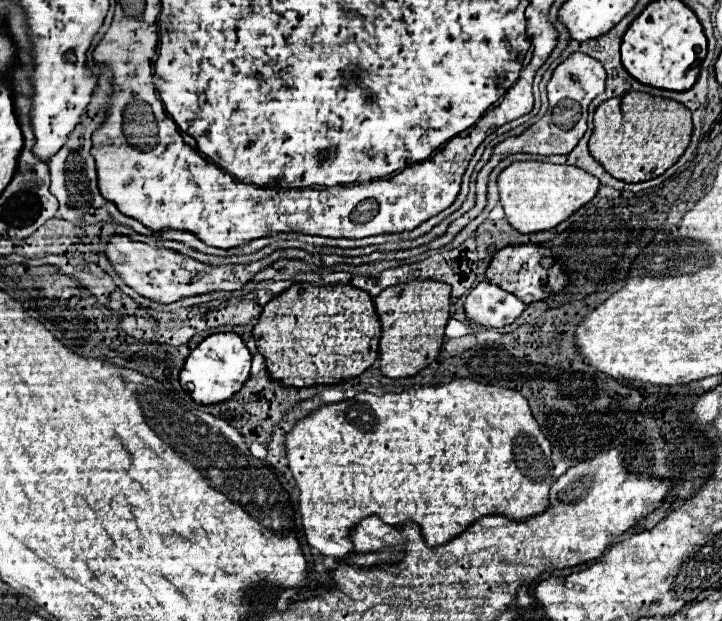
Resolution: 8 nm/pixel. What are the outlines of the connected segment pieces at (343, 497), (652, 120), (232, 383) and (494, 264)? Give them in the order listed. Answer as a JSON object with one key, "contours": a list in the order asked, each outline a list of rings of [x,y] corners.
{"contours":[[[[453,378],[447,384],[437,386],[413,386],[403,392],[385,392],[385,394],[371,394],[371,392],[359,392],[355,398],[341,400],[335,404],[323,404],[321,408],[313,410],[305,418],[297,420],[295,426],[285,434],[285,456],[289,460],[289,470],[297,482],[297,488],[301,490],[299,498],[299,510],[303,516],[303,528],[307,542],[317,548],[325,556],[333,556],[335,560],[341,560],[343,556],[353,554],[353,546],[349,544],[349,532],[355,524],[361,522],[361,518],[369,514],[381,516],[383,522],[391,526],[401,526],[405,522],[417,522],[423,530],[423,538],[429,546],[439,546],[455,538],[461,530],[465,530],[475,520],[487,516],[487,514],[505,514],[511,520],[525,520],[529,516],[535,516],[543,512],[549,504],[549,488],[551,488],[551,444],[541,432],[539,424],[535,422],[531,408],[527,404],[527,398],[511,388],[501,388],[495,384],[479,384],[471,378]]],[[[627,92],[621,98],[611,98],[611,100],[599,104],[595,110],[593,126],[595,128],[593,128],[593,134],[589,138],[591,156],[613,178],[623,180],[623,182],[643,182],[643,180],[651,180],[651,178],[663,174],[687,150],[687,146],[691,142],[691,132],[693,132],[691,112],[681,102],[661,98],[661,96],[651,96],[647,92]]],[[[217,332],[207,336],[185,360],[185,366],[179,374],[181,386],[193,396],[199,404],[213,404],[221,400],[229,400],[243,382],[249,378],[251,370],[251,352],[237,332]]],[[[537,244],[507,246],[507,248],[499,250],[495,254],[495,258],[491,260],[491,264],[487,268],[487,280],[493,284],[499,284],[503,290],[515,294],[525,304],[543,300],[551,292],[557,292],[561,288],[561,284],[557,284],[557,276],[563,274],[553,260],[551,262],[545,262],[545,260],[551,260],[551,256],[543,246],[537,246]]]]}

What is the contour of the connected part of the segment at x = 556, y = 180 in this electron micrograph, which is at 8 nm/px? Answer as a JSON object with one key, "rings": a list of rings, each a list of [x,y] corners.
{"rings":[[[525,160],[509,164],[499,174],[497,186],[507,222],[515,230],[531,234],[555,228],[557,224],[567,220],[577,208],[585,206],[597,194],[599,180],[577,166],[559,166],[551,162]]]}

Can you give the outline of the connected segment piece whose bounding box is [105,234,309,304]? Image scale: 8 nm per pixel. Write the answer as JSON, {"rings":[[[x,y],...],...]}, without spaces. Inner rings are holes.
{"rings":[[[113,234],[107,242],[105,256],[113,264],[115,272],[121,276],[121,280],[131,286],[135,292],[139,292],[145,298],[151,298],[155,302],[175,302],[183,296],[191,294],[203,294],[211,290],[239,290],[247,280],[253,278],[255,272],[263,270],[265,266],[273,264],[273,260],[279,258],[299,258],[299,254],[309,254],[307,250],[301,248],[285,248],[285,250],[275,250],[273,254],[265,256],[263,260],[251,262],[251,264],[233,264],[233,266],[207,266],[203,262],[197,262],[181,252],[169,250],[169,248],[155,248],[145,242],[135,242],[129,236],[123,234]]]}

